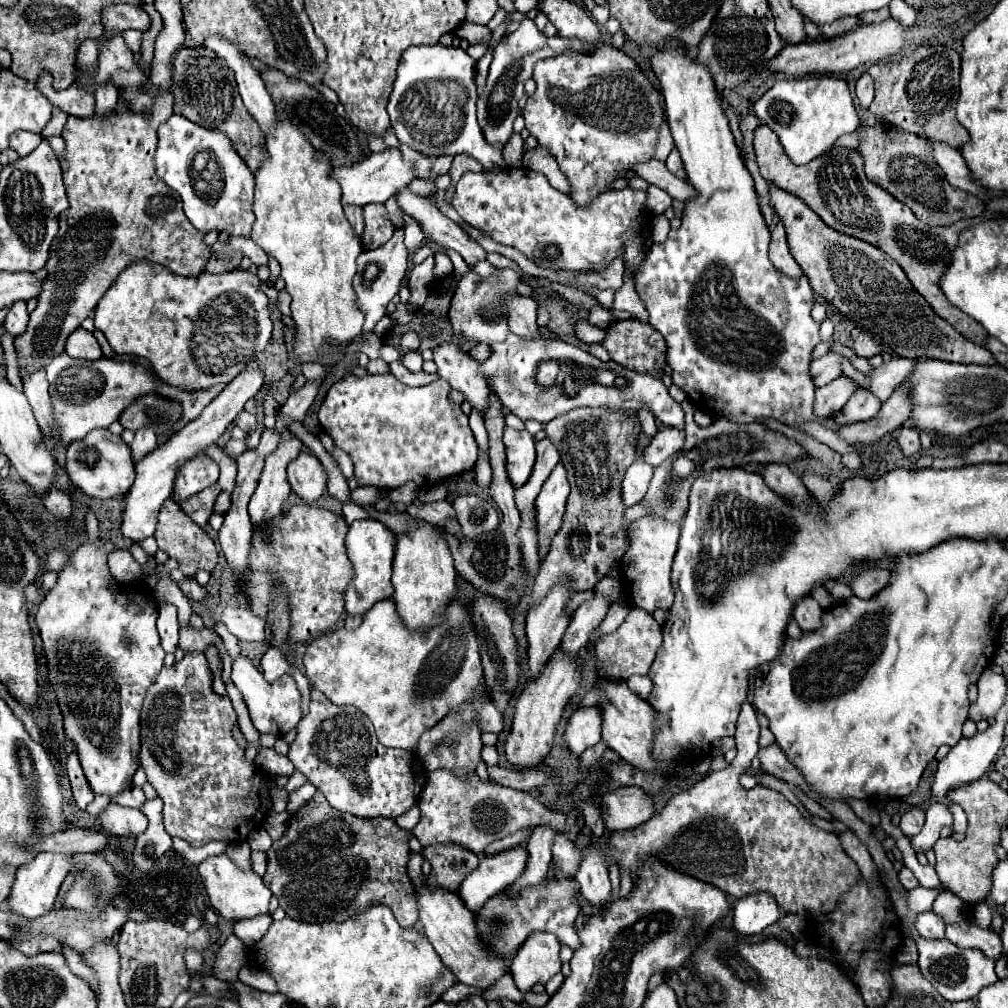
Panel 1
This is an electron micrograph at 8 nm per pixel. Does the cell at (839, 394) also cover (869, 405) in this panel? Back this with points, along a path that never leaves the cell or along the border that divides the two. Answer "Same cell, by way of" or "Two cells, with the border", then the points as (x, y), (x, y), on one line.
Two cells, with the border (833, 417), (837, 412), (841, 411), (841, 408), (843, 408), (843, 406), (849, 401), (849, 398), (857, 390)

